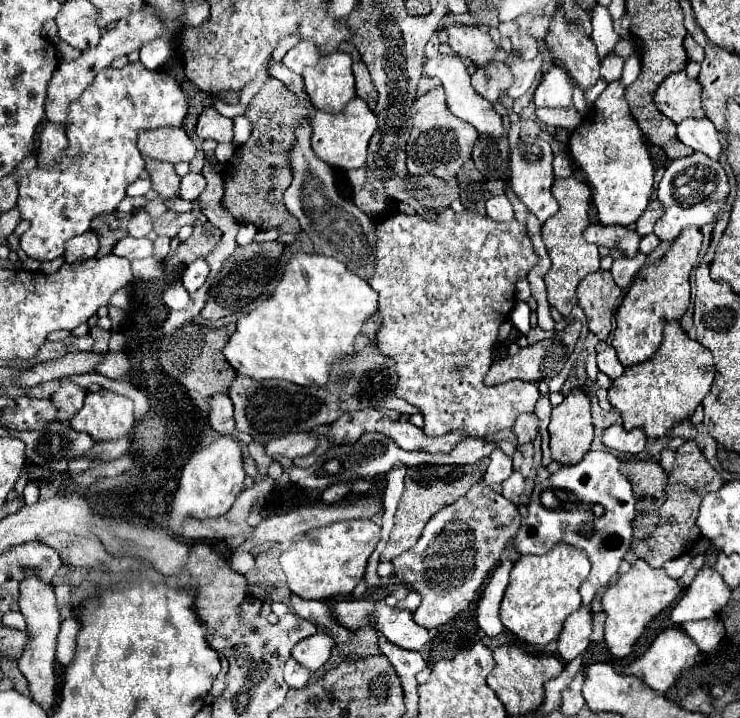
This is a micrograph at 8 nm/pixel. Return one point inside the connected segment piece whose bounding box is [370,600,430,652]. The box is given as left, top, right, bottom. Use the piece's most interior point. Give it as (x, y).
(398, 626)

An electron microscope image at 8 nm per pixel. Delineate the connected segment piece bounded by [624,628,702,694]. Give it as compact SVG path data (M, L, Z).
M668 628L656 636L656 640L650 644L650 648L638 660L634 660L630 666L624 668L624 674L632 674L632 676L640 678L652 690L656 690L658 694L664 694L678 680L678 676L684 670L688 670L696 664L700 654L702 652L700 652L698 644L688 636L688 632L684 628Z

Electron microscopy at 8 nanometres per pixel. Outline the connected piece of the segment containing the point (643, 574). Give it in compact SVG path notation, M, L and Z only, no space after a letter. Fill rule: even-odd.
M636 560L632 568L618 578L616 584L608 586L608 590L602 596L602 610L606 612L606 644L610 652L618 658L624 658L632 652L634 642L644 632L646 624L660 614L664 608L668 608L676 596L682 592L682 586L676 578L670 578L666 570L656 570L644 560Z

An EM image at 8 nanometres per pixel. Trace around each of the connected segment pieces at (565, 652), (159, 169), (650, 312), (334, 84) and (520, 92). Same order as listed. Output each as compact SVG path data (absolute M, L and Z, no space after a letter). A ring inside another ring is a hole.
M578 608L564 622L564 630L558 638L558 654L564 662L572 662L580 652L584 652L590 644L588 636L592 632L592 616L590 608Z
M144 156L146 170L150 172L152 188L162 196L162 198L178 198L178 182L180 176L174 172L174 166L170 162L160 162Z
M698 228L684 230L670 246L670 250L650 266L644 266L630 290L626 292L618 312L612 346L618 352L618 360L624 366L634 366L652 358L662 344L662 330L666 322L680 320L690 304L690 272L700 262L698 252L702 244L702 232Z
M332 52L322 56L322 62L306 68L304 86L316 110L340 112L354 96L352 58L346 52Z
M512 56L510 70L514 74L514 86L508 90L508 96L512 96L512 98L524 96L532 88L534 80L536 80L536 74L540 72L540 64L542 64L540 58L526 62L518 56Z

